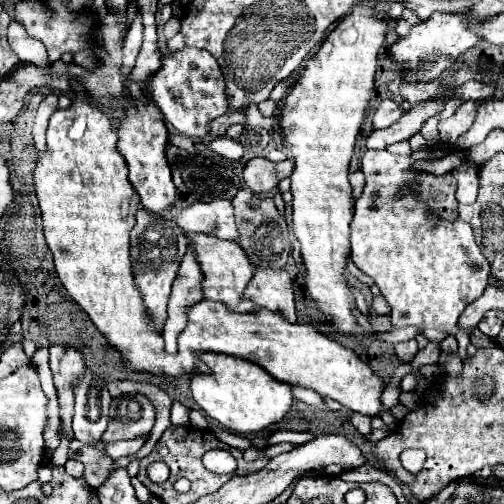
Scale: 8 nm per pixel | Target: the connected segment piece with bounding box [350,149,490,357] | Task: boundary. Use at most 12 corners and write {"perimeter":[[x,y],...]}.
{"perimeter":[[368,149],[350,259],[394,327],[454,335],[488,285],[466,221],[416,193],[412,155]]}

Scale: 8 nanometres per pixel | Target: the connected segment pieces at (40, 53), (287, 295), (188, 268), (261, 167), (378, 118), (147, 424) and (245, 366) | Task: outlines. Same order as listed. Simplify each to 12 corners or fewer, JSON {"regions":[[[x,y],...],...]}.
{"regions":[[[18,21],[8,27],[8,43],[20,61],[48,67],[46,47],[32,41]],[[256,267],[244,297],[296,323],[292,277]],[[192,243],[168,301],[164,341],[176,351],[186,307],[202,299],[202,269]],[[264,157],[246,163],[244,181],[254,193],[272,191],[294,169],[292,159]],[[386,99],[372,115],[374,129],[390,127],[404,109]],[[142,393],[112,399],[102,439],[140,437],[156,409]],[[218,353],[190,377],[192,397],[246,437],[290,413],[292,387]]]}

